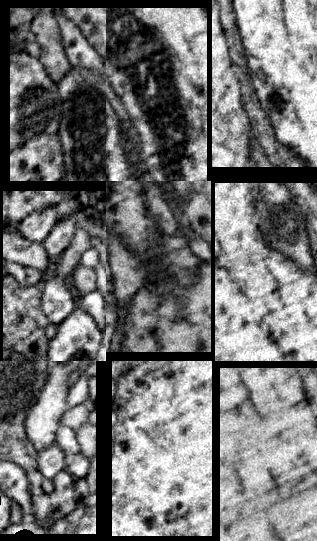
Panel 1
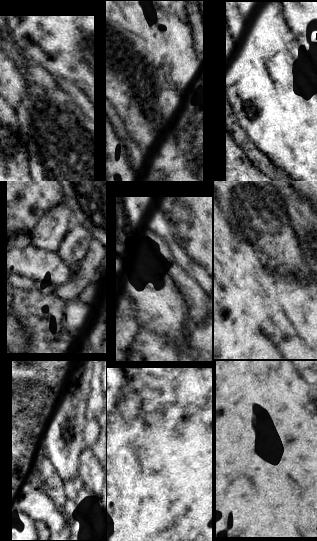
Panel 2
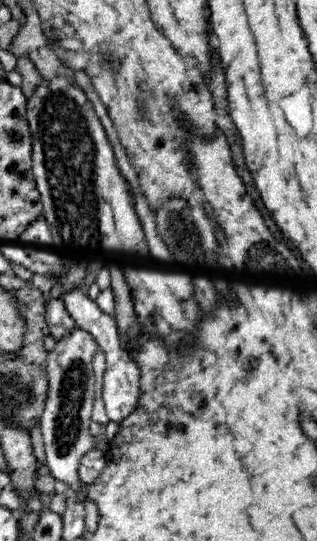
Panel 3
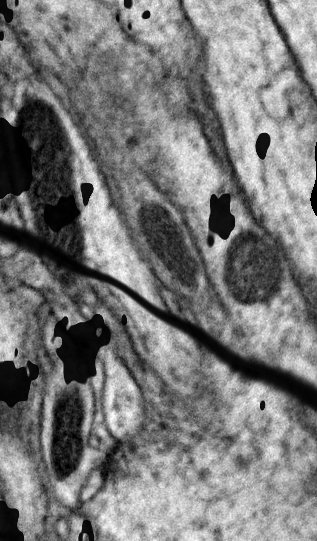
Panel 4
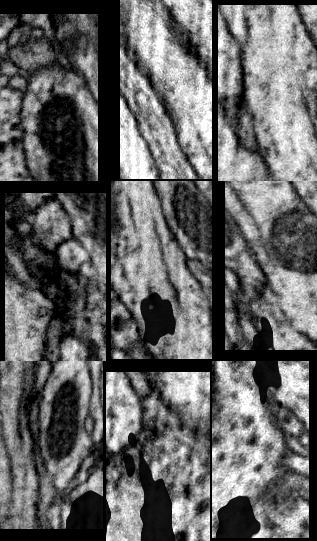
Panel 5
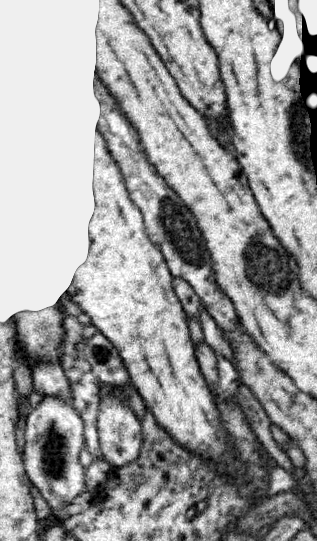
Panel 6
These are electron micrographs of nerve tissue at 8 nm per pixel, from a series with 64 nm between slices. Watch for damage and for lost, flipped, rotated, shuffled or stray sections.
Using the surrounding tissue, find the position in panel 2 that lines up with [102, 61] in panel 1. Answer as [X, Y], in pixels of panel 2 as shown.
[67, 90]

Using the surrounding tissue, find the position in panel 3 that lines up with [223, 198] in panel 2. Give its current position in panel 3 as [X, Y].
[239, 258]

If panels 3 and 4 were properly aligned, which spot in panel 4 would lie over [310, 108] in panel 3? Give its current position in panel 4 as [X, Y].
[289, 97]

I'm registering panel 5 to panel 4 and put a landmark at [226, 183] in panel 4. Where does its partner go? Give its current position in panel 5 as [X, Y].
[258, 176]

